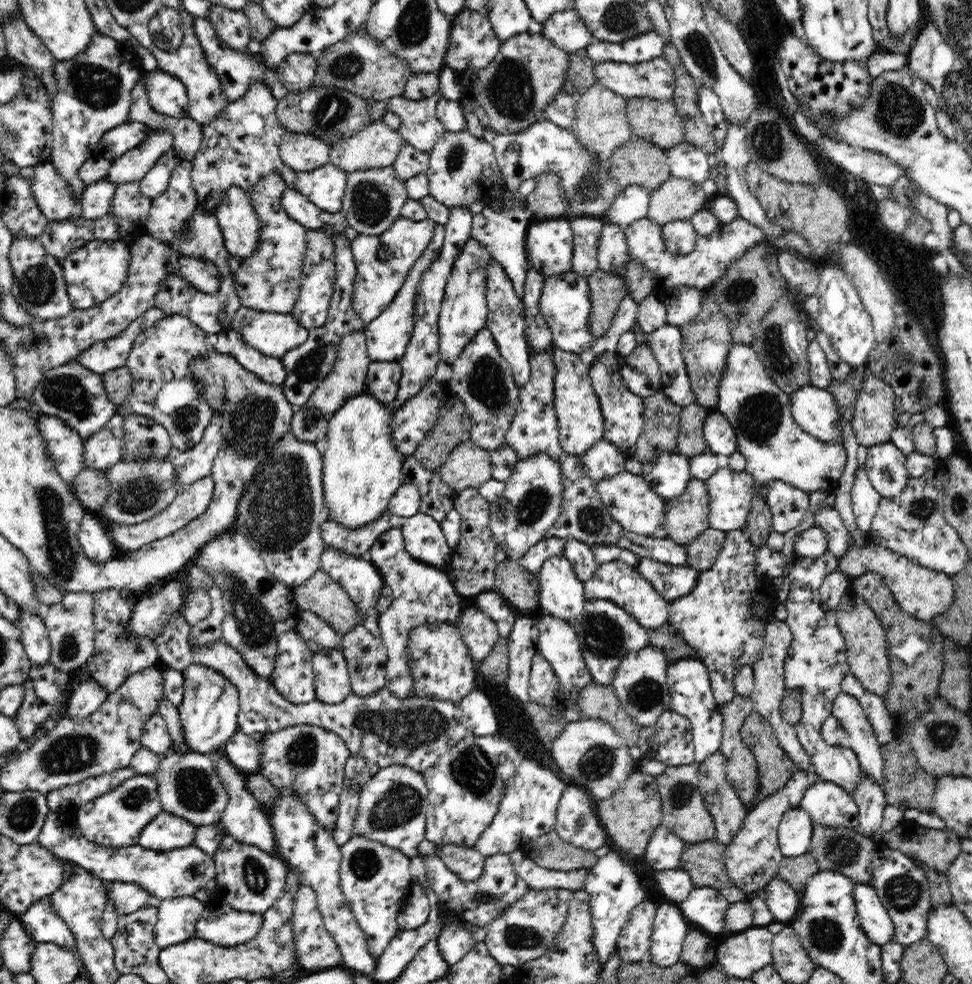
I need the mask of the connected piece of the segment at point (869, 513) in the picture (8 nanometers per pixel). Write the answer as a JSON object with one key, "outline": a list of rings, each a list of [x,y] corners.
{"outline":[[[860,464],[854,472],[851,491],[852,511],[858,529],[869,532],[881,499],[880,494],[874,490],[864,465]]]}

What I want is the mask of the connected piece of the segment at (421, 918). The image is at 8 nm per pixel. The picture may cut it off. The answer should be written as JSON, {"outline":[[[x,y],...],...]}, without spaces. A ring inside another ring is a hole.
{"outline":[[[413,877],[410,880],[408,894],[404,894],[400,904],[398,904],[396,914],[398,931],[412,930],[422,926],[426,922],[426,918],[428,918],[429,910],[430,904],[428,903],[425,889]]]}

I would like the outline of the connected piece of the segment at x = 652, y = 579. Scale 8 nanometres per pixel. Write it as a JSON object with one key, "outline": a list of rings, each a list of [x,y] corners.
{"outline":[[[642,557],[634,568],[669,601],[677,599],[682,594],[688,594],[694,588],[699,574],[687,566],[668,566],[645,557]]]}

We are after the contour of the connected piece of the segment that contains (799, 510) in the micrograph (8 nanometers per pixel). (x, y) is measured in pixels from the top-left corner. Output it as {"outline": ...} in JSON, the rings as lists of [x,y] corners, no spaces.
{"outline":[[[780,480],[768,482],[766,487],[765,501],[773,515],[774,531],[784,534],[796,528],[806,516],[809,494]]]}

